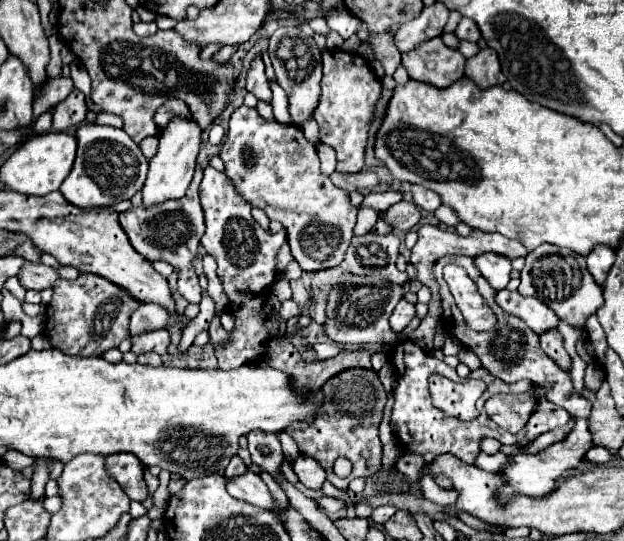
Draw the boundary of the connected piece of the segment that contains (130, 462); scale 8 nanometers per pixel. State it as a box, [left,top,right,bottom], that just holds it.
[105,454,147,502]

